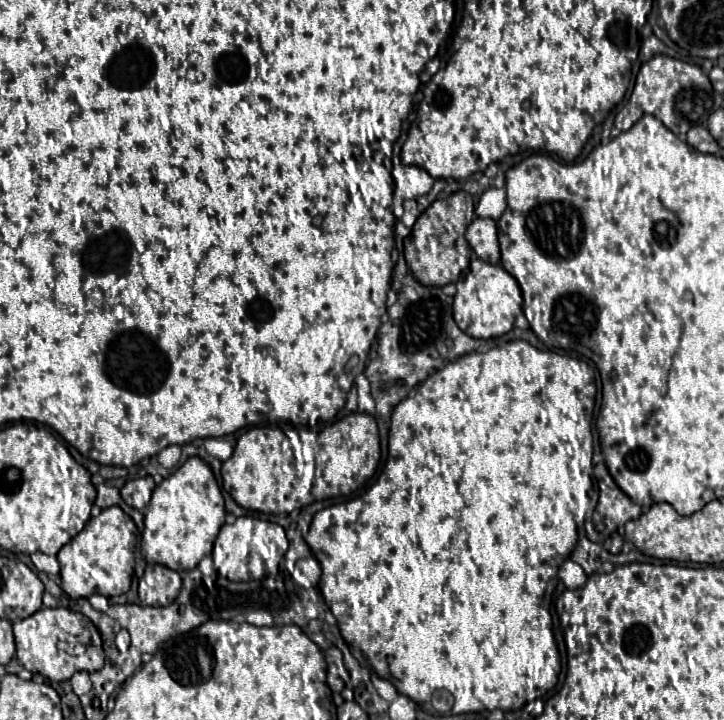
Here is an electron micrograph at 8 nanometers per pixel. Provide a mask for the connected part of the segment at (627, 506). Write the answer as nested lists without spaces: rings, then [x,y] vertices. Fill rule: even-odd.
[[[604,463],[594,466],[593,477],[600,491],[596,511],[610,529],[620,529],[628,519],[640,517],[640,507],[634,501],[628,501],[628,495],[614,483]]]

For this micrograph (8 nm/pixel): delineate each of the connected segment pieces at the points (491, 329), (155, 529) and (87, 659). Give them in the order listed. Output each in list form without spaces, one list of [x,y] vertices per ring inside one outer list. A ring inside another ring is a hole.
[[[474,259],[468,273],[456,283],[452,311],[456,325],[470,337],[500,337],[514,327],[514,319],[522,313],[522,291],[518,281],[504,267]]]
[[[190,457],[152,493],[144,513],[144,533],[141,533],[140,543],[142,555],[148,563],[168,565],[178,573],[194,569],[202,557],[212,553],[224,517],[224,499],[210,467],[200,457]]]
[[[42,607],[34,615],[14,623],[14,639],[16,639],[16,657],[30,671],[40,673],[50,681],[68,681],[76,671],[94,673],[104,667],[104,649],[100,631],[94,623],[66,607],[48,609]]]

